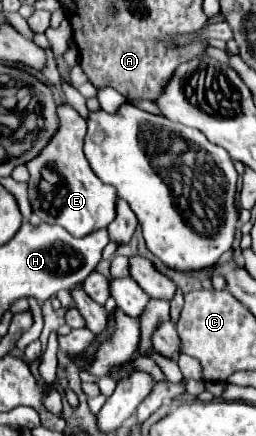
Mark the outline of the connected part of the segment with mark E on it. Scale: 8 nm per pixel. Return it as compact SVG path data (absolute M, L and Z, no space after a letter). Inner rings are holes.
M69 104L57 106L59 128L47 146L27 162L29 168L29 202L33 214L37 214L45 224L59 224L69 234L81 238L93 230L109 226L115 218L115 190L103 184L91 170L83 154L83 138L87 132L87 122Z

